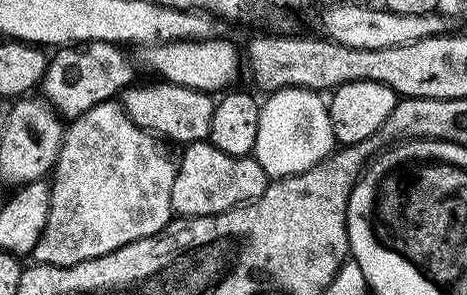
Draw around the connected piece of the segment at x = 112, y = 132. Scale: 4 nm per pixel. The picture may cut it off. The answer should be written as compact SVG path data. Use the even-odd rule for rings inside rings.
M108 98L94 104L89 110L85 110L80 116L74 117L66 125L63 133L63 145L59 147L59 157L55 160L55 167L49 176L51 185L51 205L49 206L49 218L47 225L43 231L43 236L37 242L33 253L35 264L53 264L56 266L70 266L72 264L80 264L86 260L92 260L98 256L104 256L110 252L116 252L121 246L132 244L138 240L143 240L147 236L160 235L172 223L173 213L171 211L171 195L173 194L173 178L175 177L175 169L177 167L174 159L167 157L167 152L162 148L160 141L156 139L152 133L147 132L144 128L139 128L127 116L122 103L113 102L114 99Z

